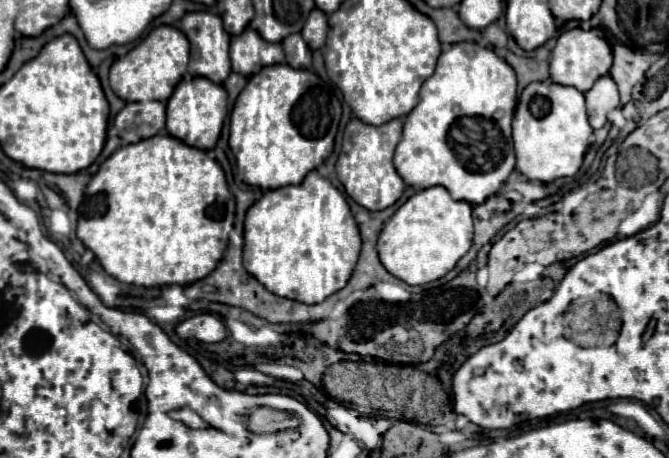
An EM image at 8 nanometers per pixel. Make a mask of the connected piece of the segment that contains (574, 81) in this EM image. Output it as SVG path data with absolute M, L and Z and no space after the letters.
M571 29L557 37L557 45L549 57L549 71L551 79L559 85L571 85L579 91L589 91L593 83L607 75L613 62L612 48L601 29Z

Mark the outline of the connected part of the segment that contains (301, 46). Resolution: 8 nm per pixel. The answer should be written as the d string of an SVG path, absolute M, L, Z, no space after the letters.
M299 33L289 35L287 39L283 39L283 49L287 55L287 63L291 67L299 67L299 69L307 69L311 67L311 51L307 47L307 43L303 41L303 37Z

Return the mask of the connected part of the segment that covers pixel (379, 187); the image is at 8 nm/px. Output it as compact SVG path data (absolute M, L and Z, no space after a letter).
M353 119L345 127L343 151L337 157L335 171L347 195L371 211L391 207L405 191L405 183L393 167L393 153L401 139L401 127L403 127L401 119L391 119L389 123L383 123L379 127Z

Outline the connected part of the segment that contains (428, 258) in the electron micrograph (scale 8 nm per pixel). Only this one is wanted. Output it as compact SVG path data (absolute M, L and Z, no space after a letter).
M429 187L409 197L385 223L377 251L383 267L407 285L441 279L471 249L473 217L467 201L455 201L445 187Z

